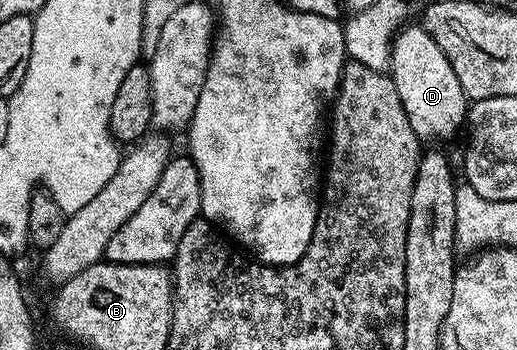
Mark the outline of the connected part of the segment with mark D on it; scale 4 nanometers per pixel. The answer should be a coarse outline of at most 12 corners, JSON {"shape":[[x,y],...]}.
{"shape":[[420,24],[391,38],[388,73],[418,138],[453,138],[471,105]]}

